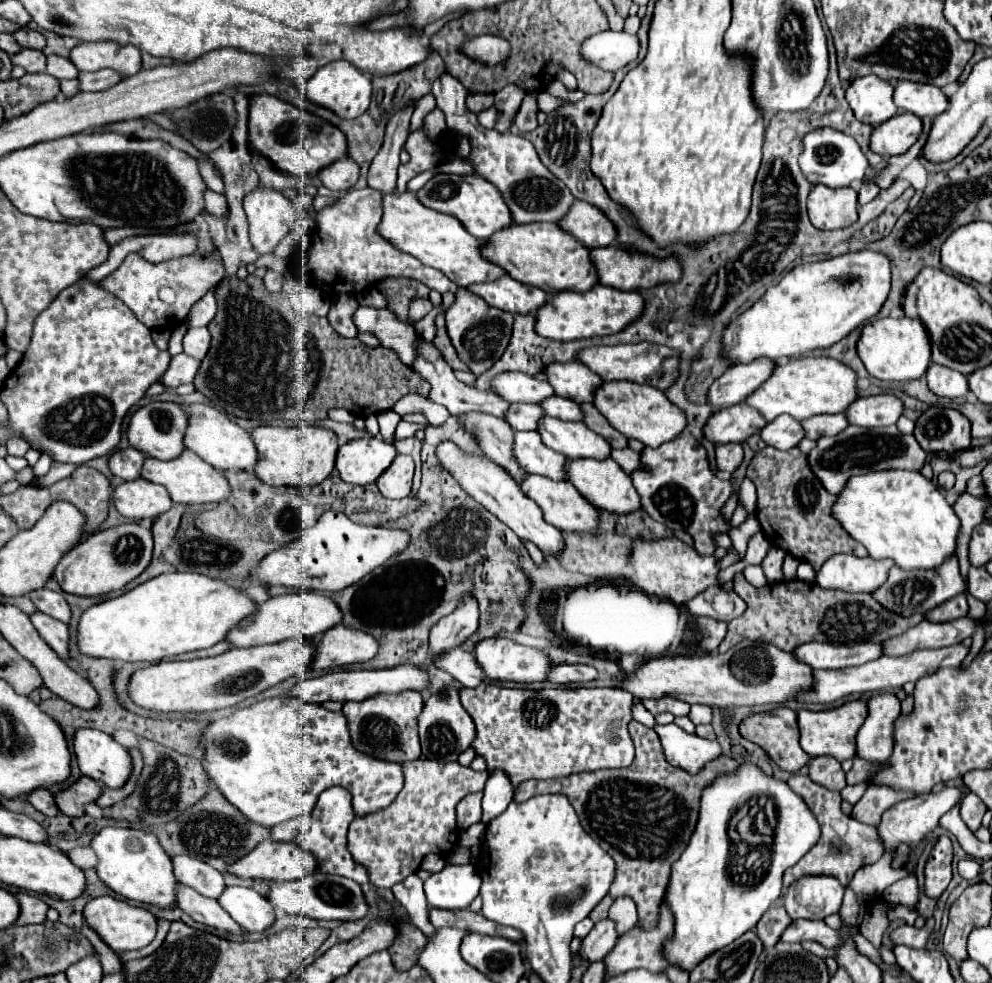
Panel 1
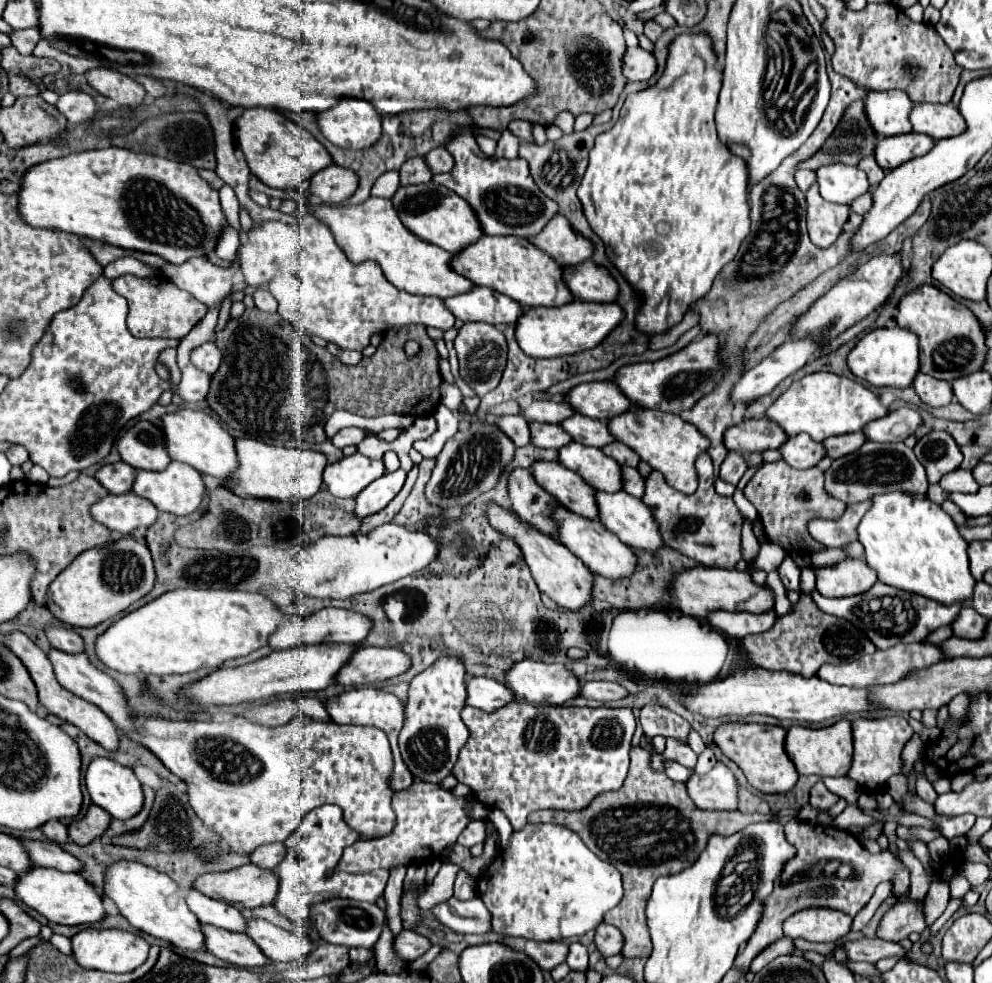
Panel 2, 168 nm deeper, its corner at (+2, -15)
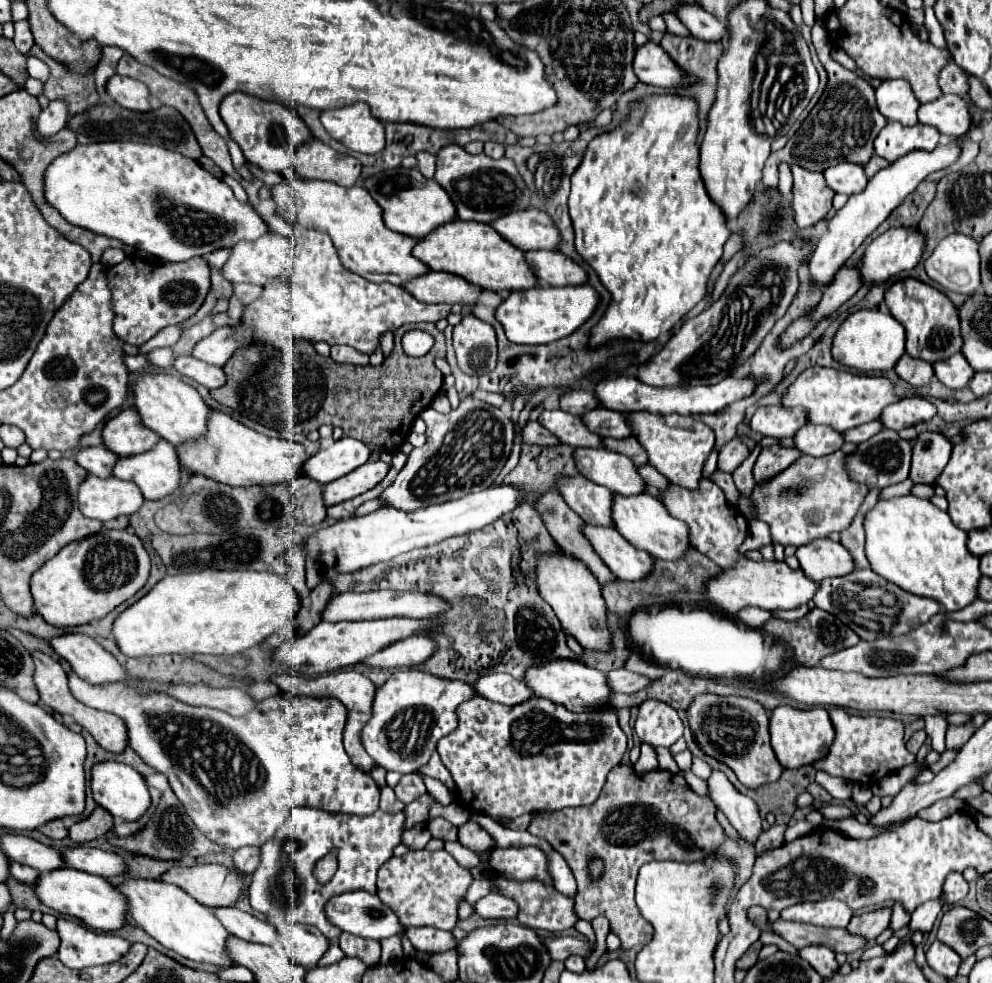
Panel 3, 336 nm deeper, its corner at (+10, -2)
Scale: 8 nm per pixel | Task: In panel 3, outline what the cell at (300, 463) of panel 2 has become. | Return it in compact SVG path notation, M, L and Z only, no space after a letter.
M210 410L208 434L204 434L204 438L184 442L184 446L176 450L178 460L184 468L230 486L252 486L252 484L262 486L290 482L300 472L304 460L308 458L302 444L294 444L284 438L264 436L220 410Z

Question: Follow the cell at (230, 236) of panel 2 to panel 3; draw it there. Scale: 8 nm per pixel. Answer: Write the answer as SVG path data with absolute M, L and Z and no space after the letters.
M216 250L216 252L212 252L206 260L208 260L208 264L210 264L212 268L222 268L222 266L226 264L228 256L230 256L230 250Z

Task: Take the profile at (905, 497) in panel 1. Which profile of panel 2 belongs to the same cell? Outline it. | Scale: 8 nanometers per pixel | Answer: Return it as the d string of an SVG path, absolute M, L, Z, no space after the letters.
M904 491L874 495L870 503L872 507L868 509L868 513L858 525L858 541L866 549L868 567L878 571L878 579L882 583L910 591L910 593L920 593L928 599L934 599L946 605L952 605L954 601L966 601L972 597L972 589L976 581L968 569L968 555L966 555L968 543L958 533L958 527L952 521L952 517L940 505L936 505L926 497L916 497Z

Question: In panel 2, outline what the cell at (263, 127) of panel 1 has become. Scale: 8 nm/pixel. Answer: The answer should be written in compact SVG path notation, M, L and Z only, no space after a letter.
M244 109L244 113L236 119L236 139L250 171L262 183L274 189L306 185L318 171L332 165L332 157L322 143L318 143L306 129L274 109Z

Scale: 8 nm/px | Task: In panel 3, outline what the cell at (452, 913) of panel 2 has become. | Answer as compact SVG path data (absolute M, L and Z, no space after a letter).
M488 894L486 898L478 900L478 904L474 906L476 914L480 914L482 918L516 918L518 914L518 906L516 902L512 902L512 898L502 896L502 894Z

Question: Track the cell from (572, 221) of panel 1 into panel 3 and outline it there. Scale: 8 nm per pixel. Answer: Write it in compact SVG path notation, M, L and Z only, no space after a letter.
M534 208L504 214L490 226L520 250L554 250L560 242L560 232L548 220L548 214Z

